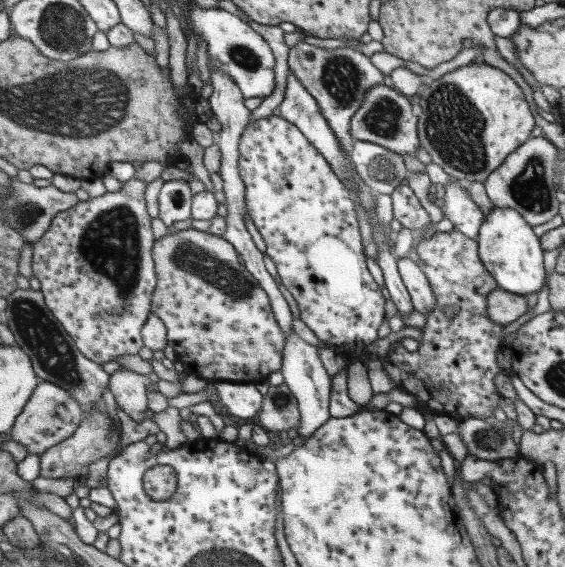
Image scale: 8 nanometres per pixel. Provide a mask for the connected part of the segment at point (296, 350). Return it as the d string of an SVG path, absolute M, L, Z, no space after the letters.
M291 330L291 336L286 336L287 344L284 348L284 365L281 373L284 376L285 383L291 388L295 398L297 398L301 411L301 426L297 430L301 436L303 446L309 437L313 436L316 430L319 430L330 418L329 400L333 394L333 380L324 368L319 349L302 340L299 334Z

